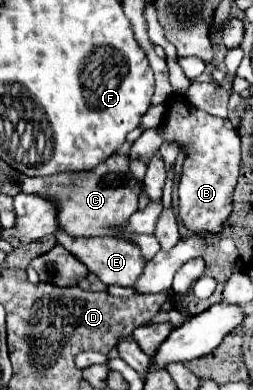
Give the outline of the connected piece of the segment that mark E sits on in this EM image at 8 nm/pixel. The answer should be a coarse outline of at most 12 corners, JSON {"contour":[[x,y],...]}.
{"contour":[[55,234],[107,286],[133,286],[145,258],[125,238]]}

